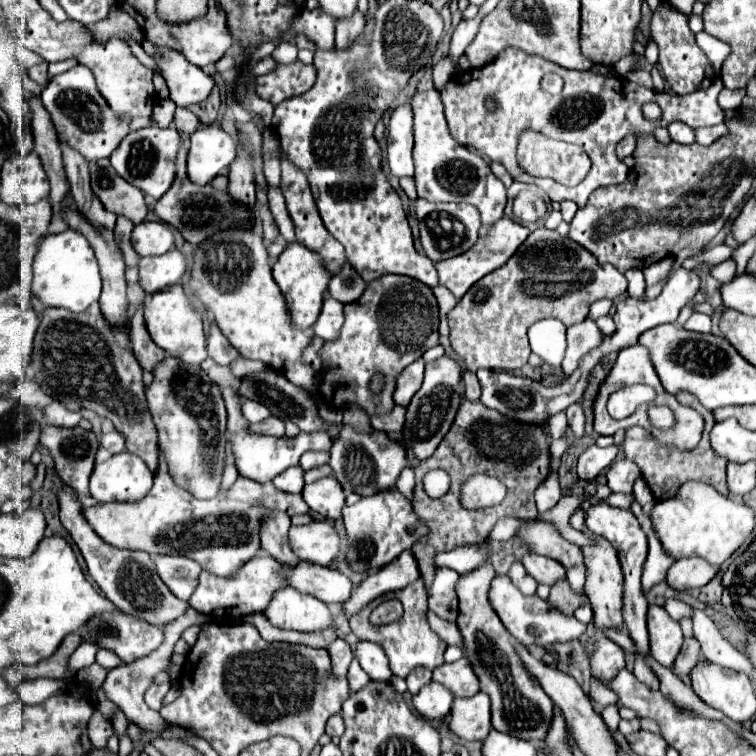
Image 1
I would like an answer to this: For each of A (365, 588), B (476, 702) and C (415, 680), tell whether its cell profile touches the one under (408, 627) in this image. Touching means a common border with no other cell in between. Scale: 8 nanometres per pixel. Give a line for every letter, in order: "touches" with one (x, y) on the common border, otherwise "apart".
A: touches (405, 587)
B: apart
C: touches (416, 667)

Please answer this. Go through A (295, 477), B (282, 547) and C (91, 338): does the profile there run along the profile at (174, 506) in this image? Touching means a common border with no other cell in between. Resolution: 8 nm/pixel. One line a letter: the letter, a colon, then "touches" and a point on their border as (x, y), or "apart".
A: touches (283, 490)
B: touches (258, 531)
C: touches (158, 463)

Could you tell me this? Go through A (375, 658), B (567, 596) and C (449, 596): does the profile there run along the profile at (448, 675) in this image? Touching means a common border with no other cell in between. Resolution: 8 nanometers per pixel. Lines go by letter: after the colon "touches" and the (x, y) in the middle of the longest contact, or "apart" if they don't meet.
A: apart
B: apart
C: apart

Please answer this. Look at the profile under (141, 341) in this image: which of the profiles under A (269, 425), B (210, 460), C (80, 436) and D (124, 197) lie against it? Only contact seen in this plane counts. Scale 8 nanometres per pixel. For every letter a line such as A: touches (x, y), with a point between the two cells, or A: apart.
A: apart
B: touches (156, 365)
C: apart
D: apart

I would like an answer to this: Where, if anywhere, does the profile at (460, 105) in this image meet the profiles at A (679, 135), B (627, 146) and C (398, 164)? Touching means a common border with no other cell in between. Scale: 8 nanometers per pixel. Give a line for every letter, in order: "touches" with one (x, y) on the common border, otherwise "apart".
A: touches (682, 122)
B: touches (616, 147)
C: apart

